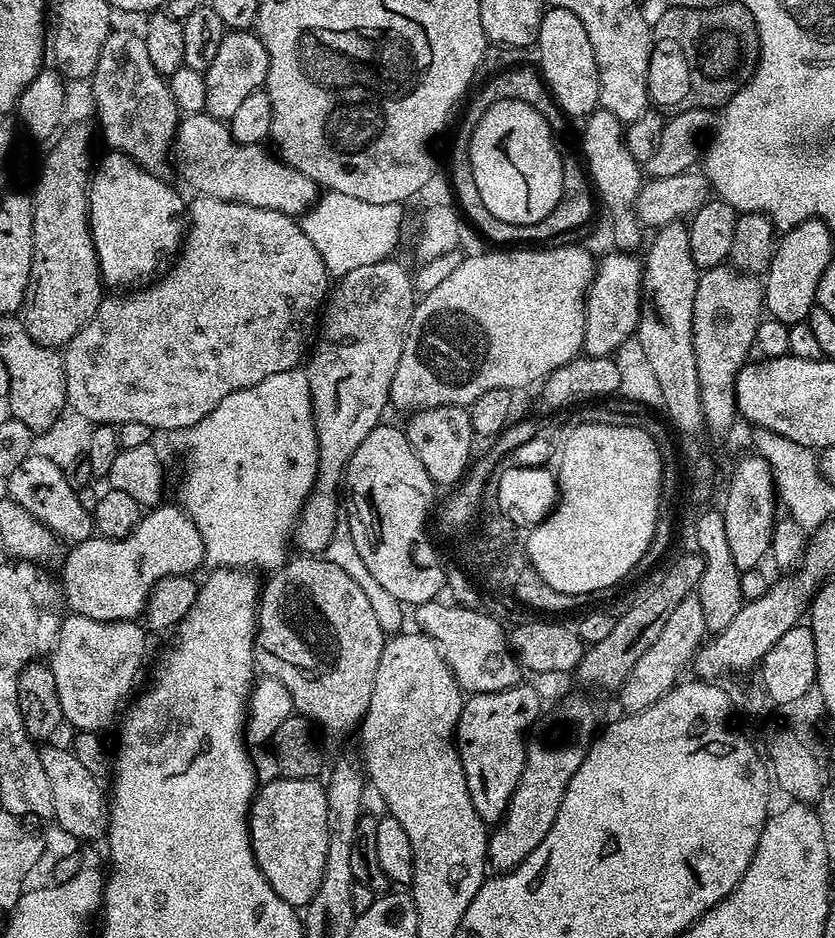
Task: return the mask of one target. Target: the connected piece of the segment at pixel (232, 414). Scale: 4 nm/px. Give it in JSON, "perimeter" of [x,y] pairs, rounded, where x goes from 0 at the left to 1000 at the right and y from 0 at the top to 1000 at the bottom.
{"perimeter":[[[359,390],[338,394],[338,399],[323,399],[304,412],[295,412],[290,416],[280,416],[275,420],[271,420],[271,424],[266,424],[261,429],[261,433],[256,433],[256,437],[251,437],[251,441],[243,443],[236,452],[216,457],[213,468],[216,468],[217,475],[225,481],[225,513],[216,520],[217,527],[220,528],[218,541],[232,557],[232,561],[237,561],[237,569],[242,569],[248,600],[265,606],[286,606],[289,608],[308,608],[307,606],[329,608],[338,604],[346,592],[346,590],[344,591],[345,580],[347,584],[347,572],[354,561],[354,552],[358,550],[365,533],[374,525],[378,506],[381,506],[383,472],[378,462],[378,442],[374,440],[374,421],[368,396]]]}

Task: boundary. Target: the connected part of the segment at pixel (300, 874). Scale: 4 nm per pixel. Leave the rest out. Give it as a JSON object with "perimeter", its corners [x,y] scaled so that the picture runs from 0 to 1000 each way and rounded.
{"perimeter":[[[378,829],[329,830],[322,836],[313,835],[302,850],[297,889],[302,892],[302,909],[319,940],[328,945],[328,953],[359,970],[381,953],[390,923],[393,846],[389,837]]]}

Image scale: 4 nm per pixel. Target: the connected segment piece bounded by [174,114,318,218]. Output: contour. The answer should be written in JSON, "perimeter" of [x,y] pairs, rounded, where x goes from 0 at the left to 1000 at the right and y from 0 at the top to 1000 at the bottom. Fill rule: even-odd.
{"perimeter":[[[225,122],[211,134],[208,175],[220,192],[241,209],[284,213],[354,232],[381,212],[381,197],[310,154],[287,154],[269,129],[248,122]]]}

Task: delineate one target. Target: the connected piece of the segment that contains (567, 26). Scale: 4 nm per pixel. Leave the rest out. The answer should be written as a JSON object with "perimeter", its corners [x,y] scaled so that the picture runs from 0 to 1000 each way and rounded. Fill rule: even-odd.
{"perimeter":[[[657,7],[647,25],[647,35],[640,51],[641,54],[647,54],[646,76],[677,125],[708,124],[719,109],[716,70],[711,62],[711,49],[707,49],[707,36],[702,36],[702,28],[697,28],[692,15],[683,15],[683,11]]]}

